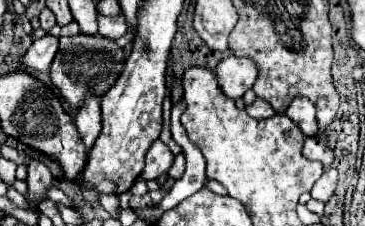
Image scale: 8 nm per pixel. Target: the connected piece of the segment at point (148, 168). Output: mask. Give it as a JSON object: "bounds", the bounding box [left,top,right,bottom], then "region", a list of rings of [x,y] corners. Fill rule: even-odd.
{"bounds":[141,139,173,181],"region":[[[157,139],[151,149],[147,151],[147,157],[145,157],[145,169],[141,173],[141,177],[145,181],[149,179],[157,179],[159,175],[165,175],[169,171],[169,167],[173,165],[173,153],[169,151],[169,147]]]}

